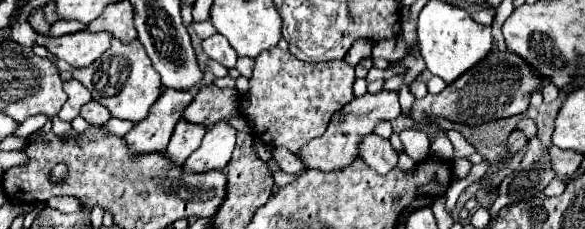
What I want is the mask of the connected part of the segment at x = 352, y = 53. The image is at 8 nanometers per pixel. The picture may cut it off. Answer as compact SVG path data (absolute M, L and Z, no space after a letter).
M356 41L356 43L350 47L350 51L348 51L348 55L344 57L344 61L346 61L348 65L356 67L360 59L370 57L370 49L372 49L372 43L370 43L370 41Z

